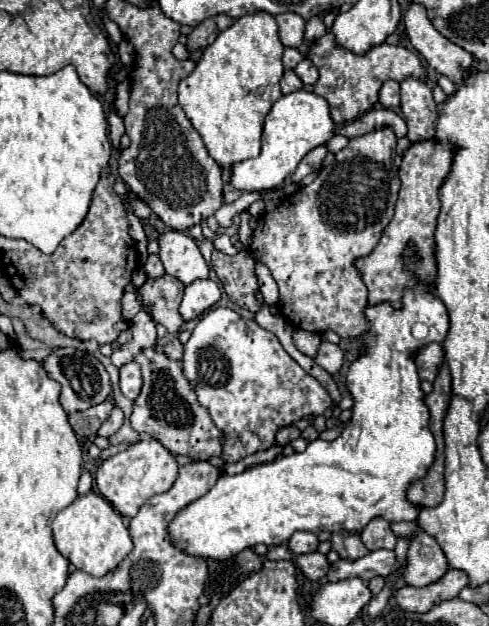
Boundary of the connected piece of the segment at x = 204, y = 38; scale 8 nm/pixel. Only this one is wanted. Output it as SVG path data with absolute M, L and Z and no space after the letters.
M211 16L209 20L203 20L189 34L187 48L193 52L197 48L205 48L207 44L213 44L213 40L223 32L223 24L225 24L225 28L229 28L233 22L235 22L235 18L231 18L231 16Z

